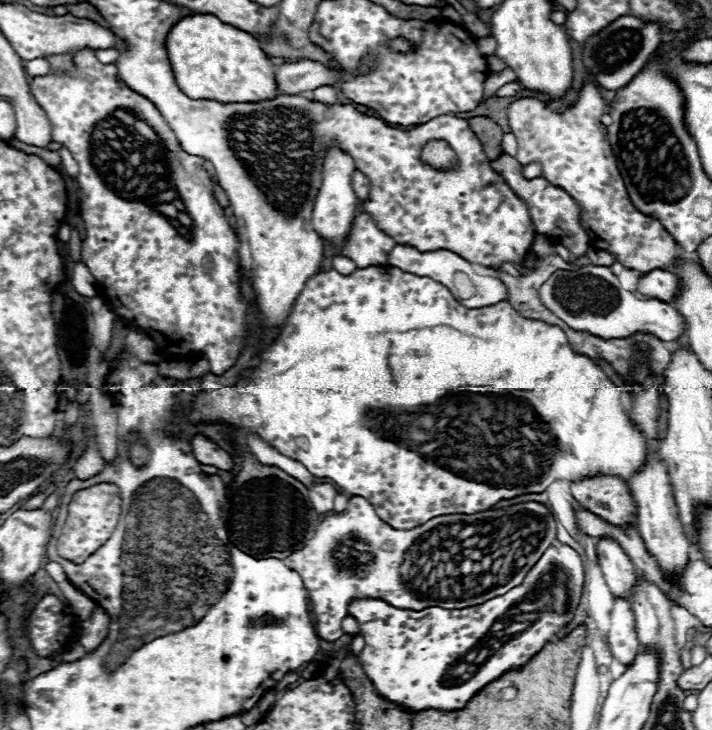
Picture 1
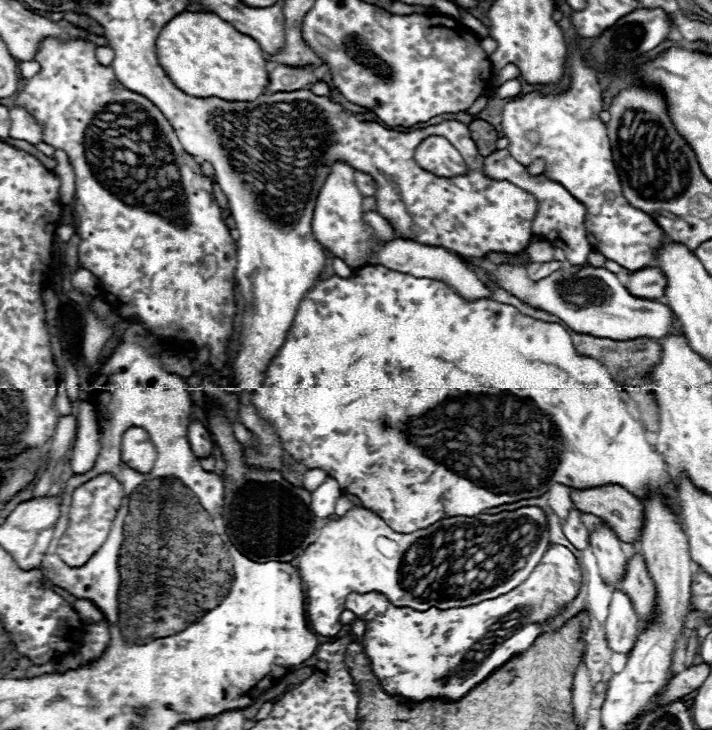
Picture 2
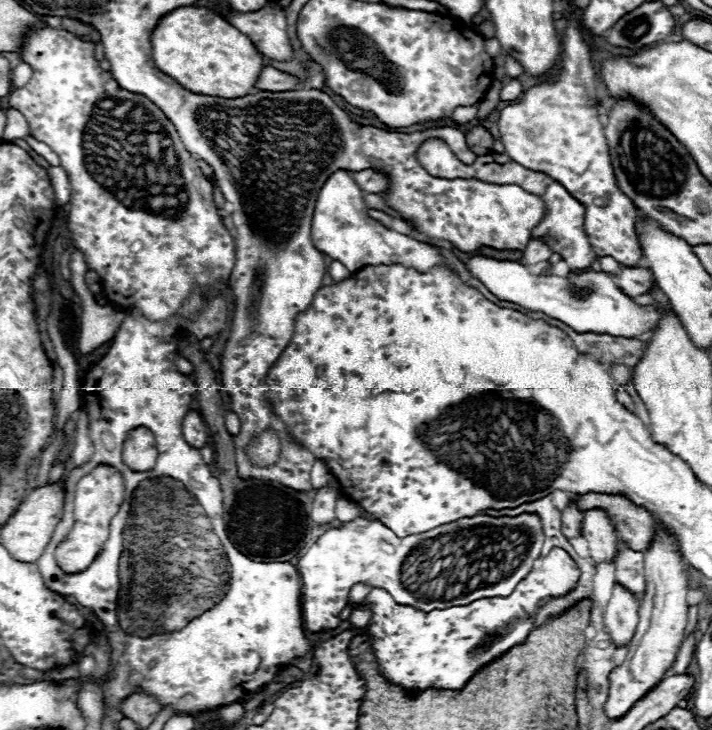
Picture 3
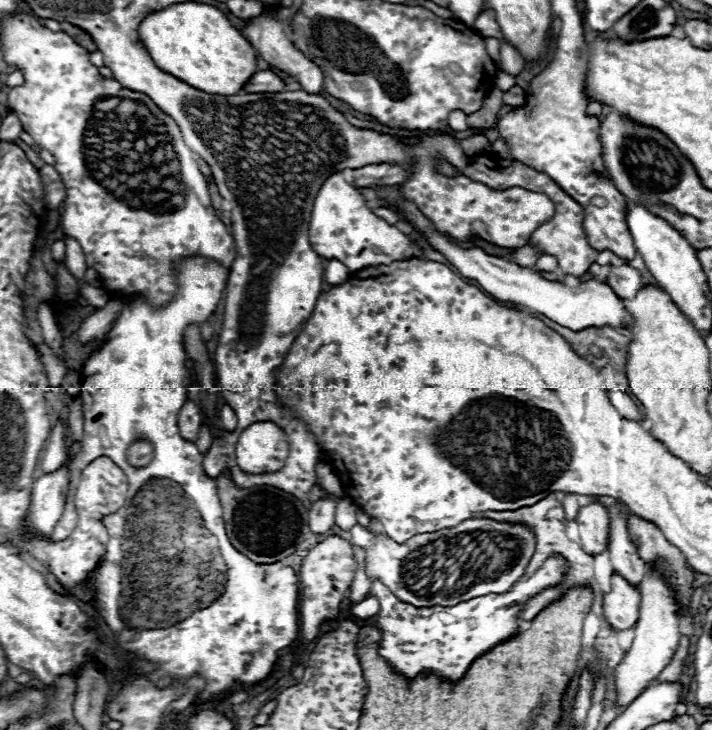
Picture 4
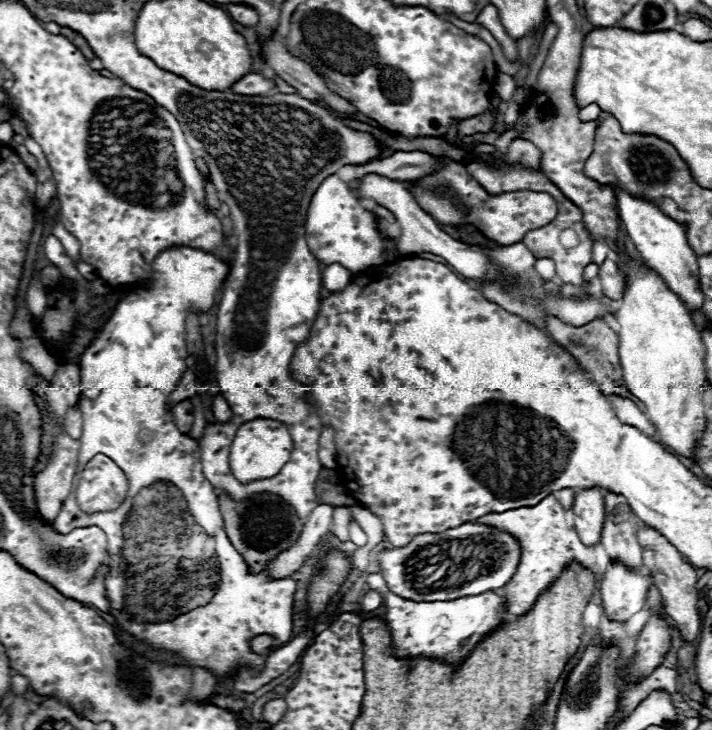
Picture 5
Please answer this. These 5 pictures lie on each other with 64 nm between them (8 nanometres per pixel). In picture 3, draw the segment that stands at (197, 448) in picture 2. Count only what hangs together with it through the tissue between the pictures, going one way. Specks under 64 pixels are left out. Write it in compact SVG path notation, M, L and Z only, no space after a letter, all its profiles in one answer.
M188 410L188 414L184 416L182 434L184 434L184 440L194 448L202 448L206 444L208 430L206 430L202 416L196 410Z

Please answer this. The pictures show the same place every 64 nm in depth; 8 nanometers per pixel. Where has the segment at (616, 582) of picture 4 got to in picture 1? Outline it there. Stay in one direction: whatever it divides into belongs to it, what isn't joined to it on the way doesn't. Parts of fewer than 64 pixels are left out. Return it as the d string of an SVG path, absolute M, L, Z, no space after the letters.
M614 598L614 606L610 610L610 628L608 628L608 646L612 656L616 656L626 666L634 660L638 652L638 634L634 624L634 612L628 600Z

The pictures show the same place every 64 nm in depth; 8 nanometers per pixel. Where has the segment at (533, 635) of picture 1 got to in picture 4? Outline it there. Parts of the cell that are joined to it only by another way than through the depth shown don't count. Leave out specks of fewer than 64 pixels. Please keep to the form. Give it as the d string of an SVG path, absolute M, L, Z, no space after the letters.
M550 558L530 580L522 580L506 594L486 594L454 606L412 606L400 602L380 580L372 580L370 594L378 598L380 610L376 614L376 626L384 632L378 654L382 654L398 672L406 676L416 676L422 670L432 670L450 680L464 676L468 666L488 648L506 640L518 630L516 614L522 608L522 602L536 594L538 590L560 584L560 560L556 564Z

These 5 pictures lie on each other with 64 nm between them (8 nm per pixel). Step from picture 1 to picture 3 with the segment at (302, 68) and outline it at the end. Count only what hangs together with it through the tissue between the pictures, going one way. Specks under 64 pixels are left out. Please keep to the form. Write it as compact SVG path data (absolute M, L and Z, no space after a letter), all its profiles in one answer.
M266 66L260 72L260 78L256 82L256 90L266 90L266 92L286 92L286 90L294 90L296 86L298 86L298 78L288 76L270 66Z

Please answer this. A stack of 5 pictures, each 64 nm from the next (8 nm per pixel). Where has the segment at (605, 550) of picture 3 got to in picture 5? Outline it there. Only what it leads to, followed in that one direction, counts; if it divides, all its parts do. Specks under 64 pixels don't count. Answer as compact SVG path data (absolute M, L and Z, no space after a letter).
M592 486L574 492L574 526L584 544L594 544L600 540L604 524L604 490Z

